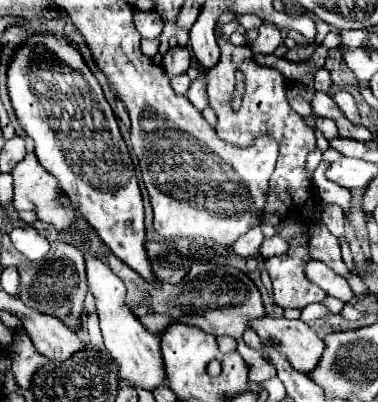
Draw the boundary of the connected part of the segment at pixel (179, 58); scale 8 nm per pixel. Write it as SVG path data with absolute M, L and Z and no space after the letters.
M169 47L163 55L163 67L169 77L175 77L179 73L185 73L191 65L191 55L187 47Z

